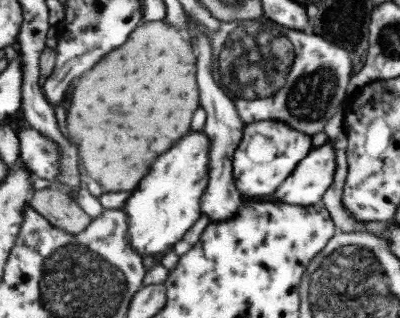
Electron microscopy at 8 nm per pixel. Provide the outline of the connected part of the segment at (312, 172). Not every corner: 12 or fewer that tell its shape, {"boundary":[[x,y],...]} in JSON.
{"boundary":[[337,143],[310,151],[270,199],[322,204],[337,174]]}

